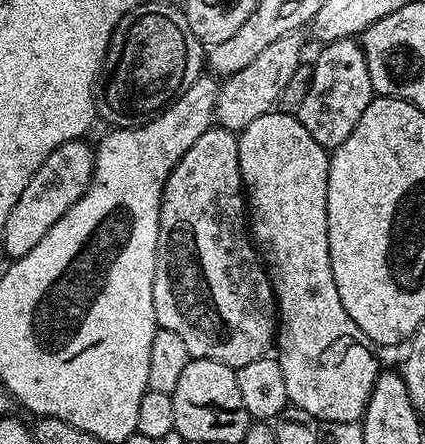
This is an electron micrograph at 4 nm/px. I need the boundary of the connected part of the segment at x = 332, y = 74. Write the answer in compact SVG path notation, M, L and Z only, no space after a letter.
M334 37L321 50L317 63L313 66L313 79L309 82L309 91L301 98L301 107L295 110L295 117L315 136L320 146L335 148L351 136L359 116L374 100L371 76L367 72L367 60L360 45L352 37Z

